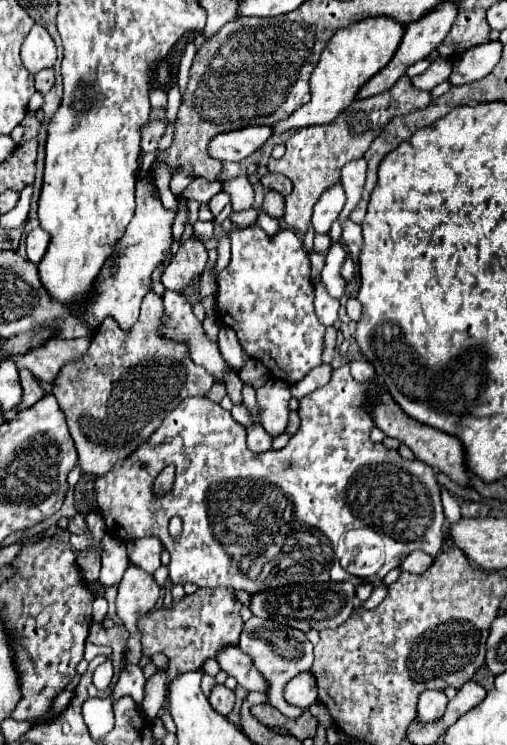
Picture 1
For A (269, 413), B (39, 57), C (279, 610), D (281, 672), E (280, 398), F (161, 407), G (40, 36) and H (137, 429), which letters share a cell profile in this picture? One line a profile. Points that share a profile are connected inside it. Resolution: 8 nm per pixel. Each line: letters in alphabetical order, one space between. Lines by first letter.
A E
B G
C
D
F H

